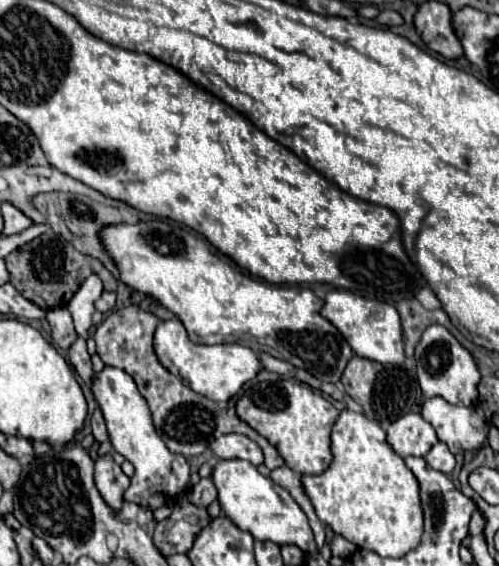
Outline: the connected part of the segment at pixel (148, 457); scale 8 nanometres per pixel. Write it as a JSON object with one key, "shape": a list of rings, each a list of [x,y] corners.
{"shape":[[[105,366],[103,372],[93,376],[93,396],[107,422],[107,432],[113,450],[125,456],[135,466],[135,474],[131,478],[129,488],[123,492],[123,498],[143,508],[157,510],[169,504],[167,498],[177,498],[187,492],[191,478],[189,462],[181,454],[171,454],[171,450],[163,444],[163,440],[155,432],[149,404],[141,396],[133,378],[125,374],[125,370]]]}

